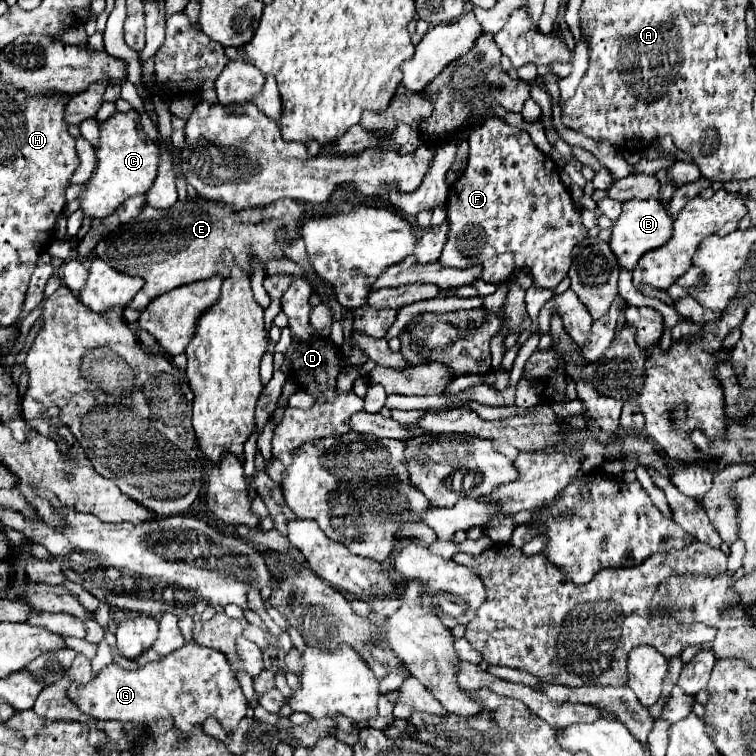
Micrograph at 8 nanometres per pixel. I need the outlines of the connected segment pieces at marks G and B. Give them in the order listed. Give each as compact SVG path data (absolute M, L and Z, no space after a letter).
M185 644L163 660L145 664L133 672L109 664L89 684L77 686L73 682L69 698L95 720L121 720L149 726L161 718L173 718L181 742L189 738L193 726L203 726L207 718L219 720L227 734L231 734L249 708L227 658L221 652L199 644Z
M655 198L647 200L627 200L623 202L623 212L619 220L613 224L611 232L611 250L619 260L619 266L633 270L637 260L655 248L661 248L669 238L673 236L673 218L669 218L669 212L665 206L661 206Z

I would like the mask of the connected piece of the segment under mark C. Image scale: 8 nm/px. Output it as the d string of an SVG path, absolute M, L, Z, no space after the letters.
M129 110L117 112L101 124L101 148L97 150L99 162L91 180L85 184L83 194L79 196L79 206L87 216L107 218L127 198L145 194L153 186L159 166L159 146L143 132L139 120L141 114L137 110Z

